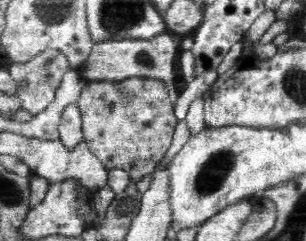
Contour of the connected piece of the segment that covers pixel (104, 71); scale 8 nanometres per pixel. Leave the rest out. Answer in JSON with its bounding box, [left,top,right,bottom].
[79,32,180,102]

